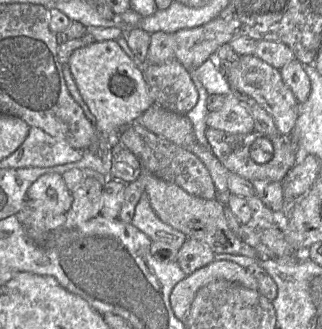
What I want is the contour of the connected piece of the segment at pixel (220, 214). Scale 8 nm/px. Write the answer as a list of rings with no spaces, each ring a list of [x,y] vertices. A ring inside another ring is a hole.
[[[143,170],[144,190],[157,217],[187,236],[177,255],[177,262],[186,276],[214,262],[215,254],[259,258],[254,248],[231,231],[224,215],[224,205],[217,199],[207,200],[192,196],[179,186],[144,172],[145,170]]]

